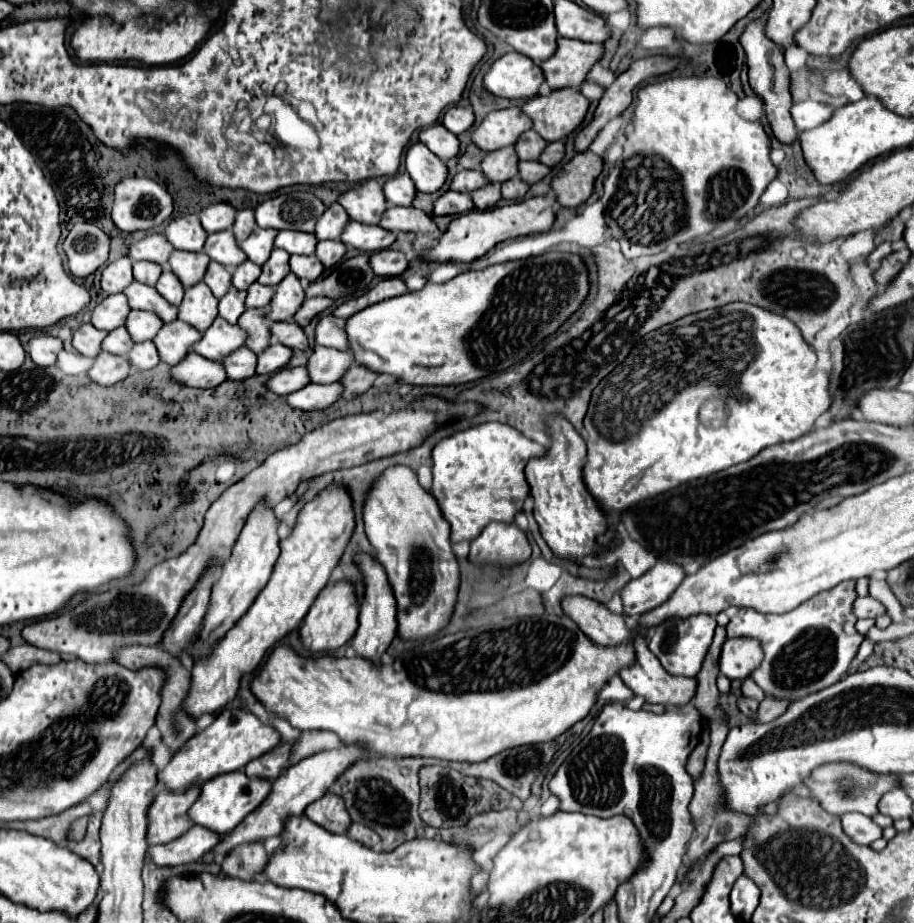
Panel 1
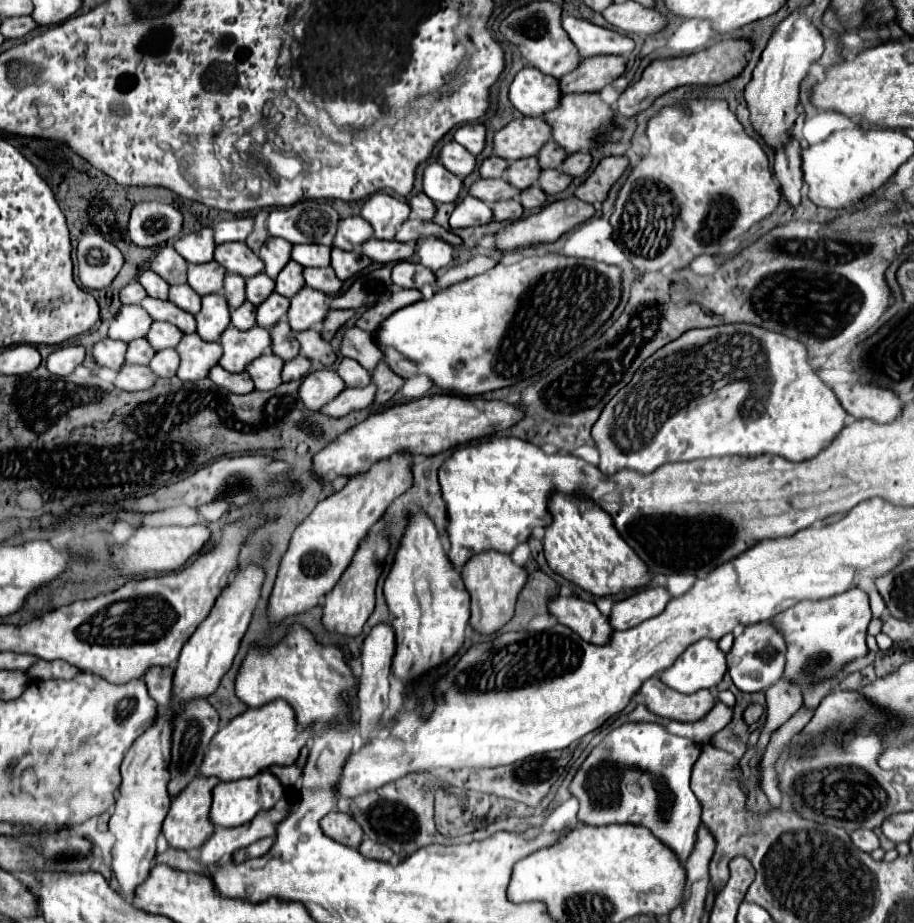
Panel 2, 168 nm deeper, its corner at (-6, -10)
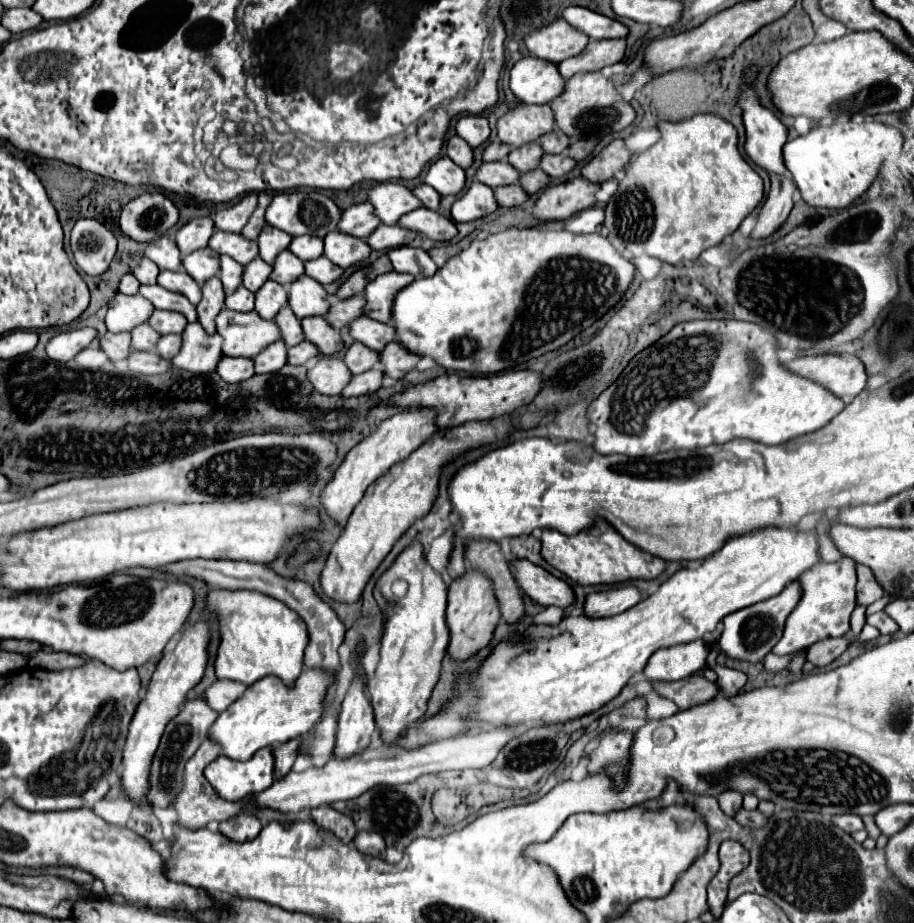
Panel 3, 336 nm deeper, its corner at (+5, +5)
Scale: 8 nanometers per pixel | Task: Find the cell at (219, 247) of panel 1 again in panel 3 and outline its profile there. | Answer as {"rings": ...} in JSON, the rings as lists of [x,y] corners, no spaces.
{"rings":[[[216,230],[208,246],[216,250],[218,254],[226,254],[234,258],[242,266],[246,266],[252,258],[258,256],[258,244],[252,240],[246,240],[242,234],[230,234],[230,232]]]}

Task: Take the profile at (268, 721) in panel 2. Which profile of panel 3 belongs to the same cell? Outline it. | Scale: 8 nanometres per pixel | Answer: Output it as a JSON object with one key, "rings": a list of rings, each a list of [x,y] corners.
{"rings":[[[304,668],[300,680],[296,680],[296,688],[284,688],[276,676],[266,676],[252,684],[252,688],[246,688],[246,692],[216,718],[210,738],[216,740],[222,746],[222,754],[232,760],[250,760],[254,752],[264,746],[276,746],[298,738],[320,722],[328,680],[332,680],[332,676],[316,672],[316,668]]]}

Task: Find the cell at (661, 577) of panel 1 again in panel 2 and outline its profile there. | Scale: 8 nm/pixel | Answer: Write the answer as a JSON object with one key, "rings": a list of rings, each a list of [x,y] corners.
{"rings":[[[645,587],[645,589],[637,591],[635,595],[613,605],[613,611],[609,617],[611,625],[617,631],[623,631],[623,629],[631,629],[651,617],[657,617],[659,613],[663,613],[663,609],[667,607],[671,597],[673,595],[665,587]]]}

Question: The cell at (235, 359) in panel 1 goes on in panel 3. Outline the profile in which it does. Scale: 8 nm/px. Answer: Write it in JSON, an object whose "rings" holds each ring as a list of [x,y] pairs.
{"rings":[[[282,340],[270,344],[264,352],[260,352],[256,358],[254,358],[254,364],[256,364],[256,374],[268,374],[268,372],[276,372],[280,370],[284,364],[286,364],[286,358],[288,358],[288,352],[286,352],[286,344]]]}

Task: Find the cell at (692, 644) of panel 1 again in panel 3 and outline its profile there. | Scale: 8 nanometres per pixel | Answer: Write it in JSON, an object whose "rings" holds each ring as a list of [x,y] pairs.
{"rings":[[[694,640],[688,644],[662,648],[650,656],[644,668],[644,676],[650,682],[676,682],[700,672],[706,666],[706,656],[706,640]]]}

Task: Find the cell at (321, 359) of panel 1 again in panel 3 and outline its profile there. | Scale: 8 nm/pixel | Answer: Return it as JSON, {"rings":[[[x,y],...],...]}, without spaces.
{"rings":[[[354,342],[344,356],[346,366],[350,368],[352,374],[362,374],[370,368],[374,368],[380,362],[380,352],[372,352],[368,346]]]}

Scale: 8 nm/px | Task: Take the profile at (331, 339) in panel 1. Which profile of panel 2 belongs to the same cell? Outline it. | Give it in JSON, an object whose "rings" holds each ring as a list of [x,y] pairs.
{"rings":[[[359,327],[345,329],[339,345],[339,353],[359,361],[369,371],[373,371],[375,365],[381,361],[381,351],[377,349],[373,335],[367,331],[361,331]]]}

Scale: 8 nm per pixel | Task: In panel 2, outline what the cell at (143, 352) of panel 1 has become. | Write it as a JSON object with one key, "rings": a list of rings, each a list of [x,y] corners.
{"rings":[[[163,349],[163,351],[155,353],[149,367],[157,377],[163,377],[163,379],[173,377],[177,367],[179,367],[179,355],[175,349]]]}

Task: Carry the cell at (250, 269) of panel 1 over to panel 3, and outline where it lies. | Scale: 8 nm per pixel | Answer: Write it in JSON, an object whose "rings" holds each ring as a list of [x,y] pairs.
{"rings":[[[260,256],[254,258],[246,268],[244,268],[244,286],[250,290],[250,292],[258,292],[264,282],[270,278],[270,272],[272,272],[272,266],[266,264]]]}

